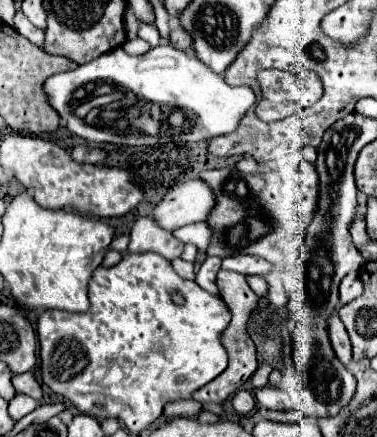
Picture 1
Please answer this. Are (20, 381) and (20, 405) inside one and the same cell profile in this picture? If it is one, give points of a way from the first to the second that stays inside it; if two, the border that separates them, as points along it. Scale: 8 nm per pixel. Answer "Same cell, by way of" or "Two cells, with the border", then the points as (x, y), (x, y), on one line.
Two cells, with the border (16, 393), (26, 394), (27, 396), (31, 396), (31, 398), (34, 398), (35, 400), (38, 400), (40, 402)

